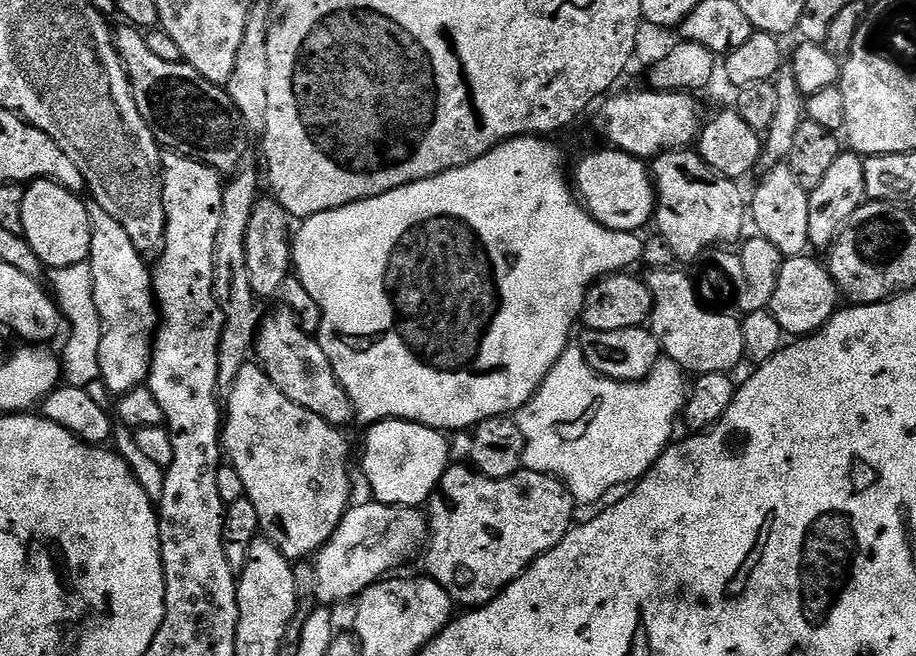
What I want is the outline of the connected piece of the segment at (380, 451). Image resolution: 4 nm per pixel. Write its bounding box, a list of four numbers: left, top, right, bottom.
[364,420,450,508]

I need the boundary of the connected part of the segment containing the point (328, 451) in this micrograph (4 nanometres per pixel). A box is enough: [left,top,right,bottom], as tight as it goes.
[222,363,352,561]

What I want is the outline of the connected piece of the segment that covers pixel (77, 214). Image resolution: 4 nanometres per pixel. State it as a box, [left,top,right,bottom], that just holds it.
[22,180,92,269]

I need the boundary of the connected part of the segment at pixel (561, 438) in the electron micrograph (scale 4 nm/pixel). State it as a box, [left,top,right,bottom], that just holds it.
[515,346,686,505]

